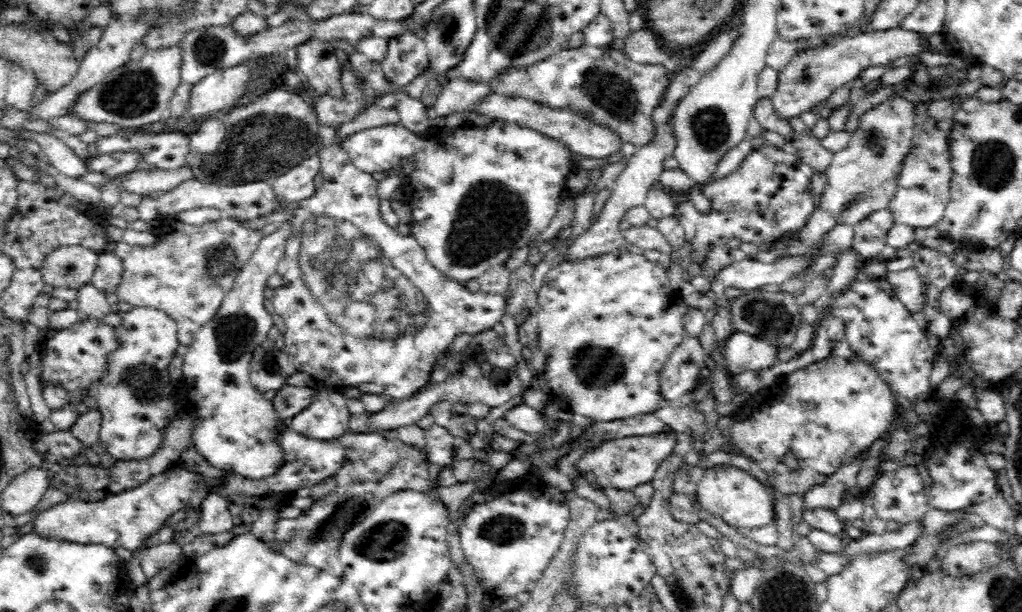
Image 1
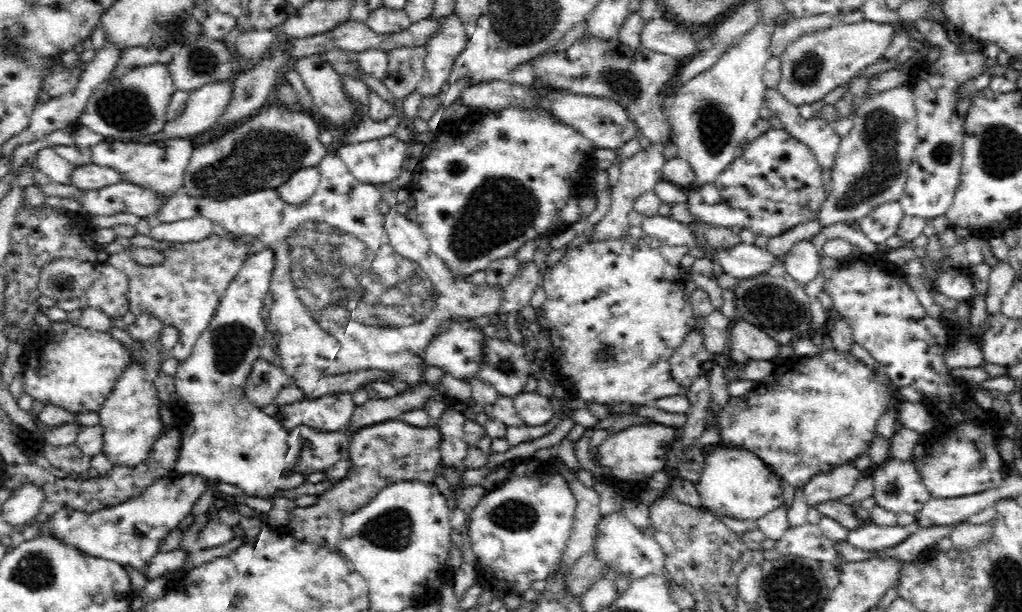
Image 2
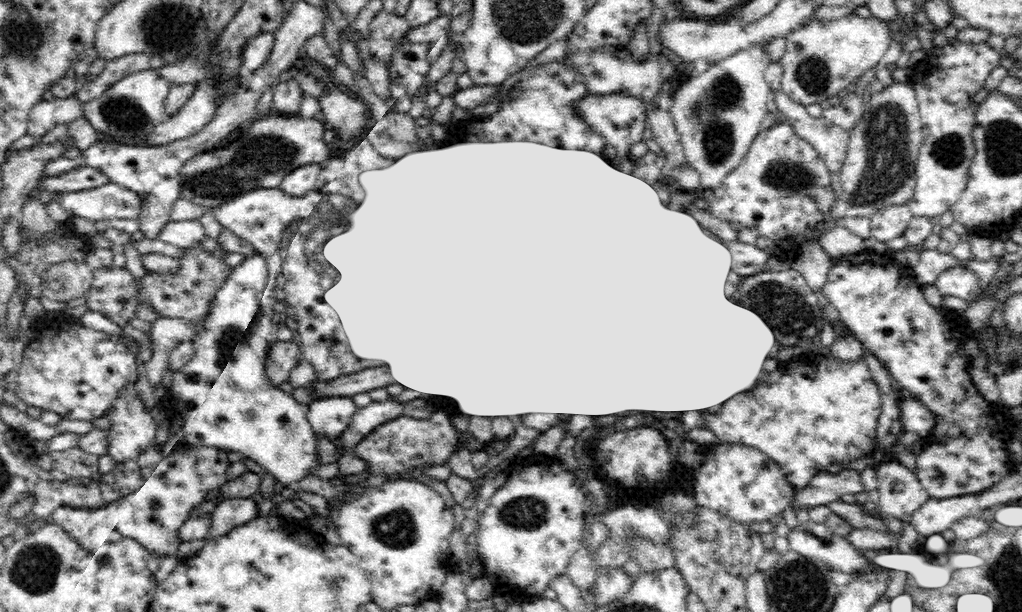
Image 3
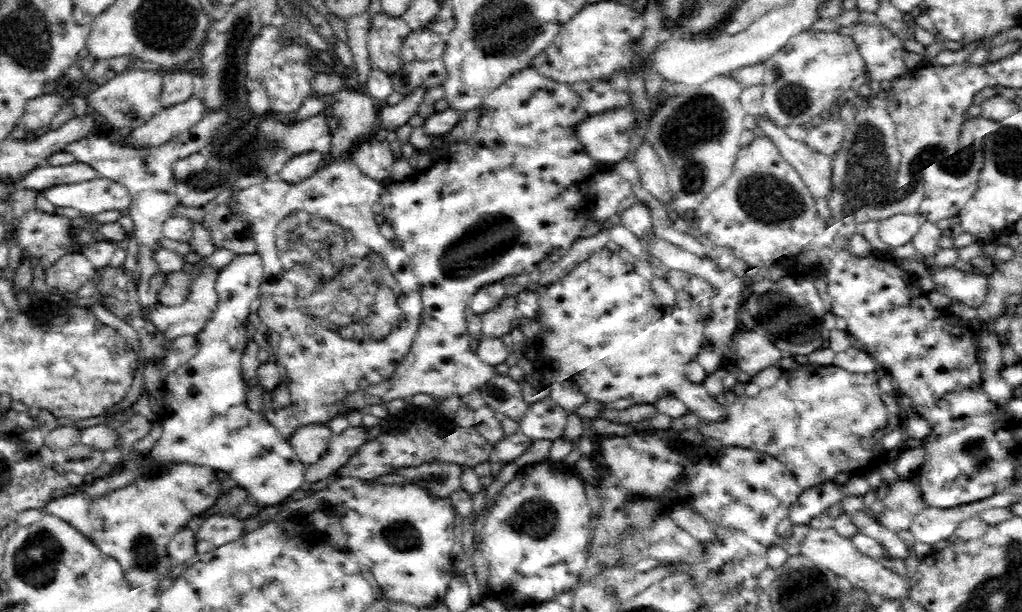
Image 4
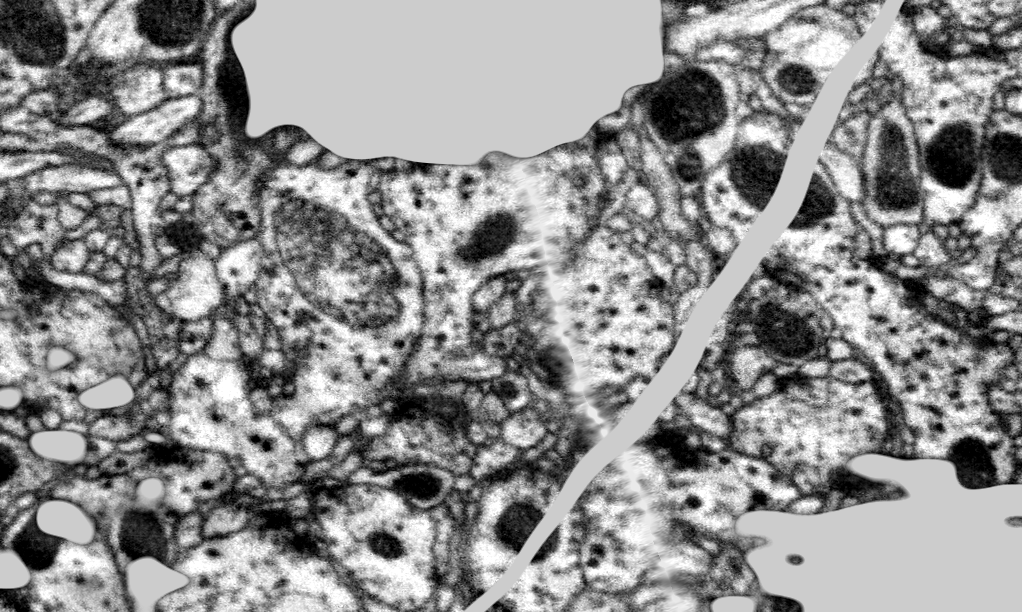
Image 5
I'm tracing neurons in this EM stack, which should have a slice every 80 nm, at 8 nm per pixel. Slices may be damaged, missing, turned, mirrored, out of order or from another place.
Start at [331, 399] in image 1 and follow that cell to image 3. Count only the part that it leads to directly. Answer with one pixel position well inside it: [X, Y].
[330, 418]

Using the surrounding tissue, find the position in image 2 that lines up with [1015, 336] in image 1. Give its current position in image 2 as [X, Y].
[1020, 324]

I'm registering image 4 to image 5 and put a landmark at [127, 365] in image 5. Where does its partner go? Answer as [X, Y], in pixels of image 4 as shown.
[124, 374]

